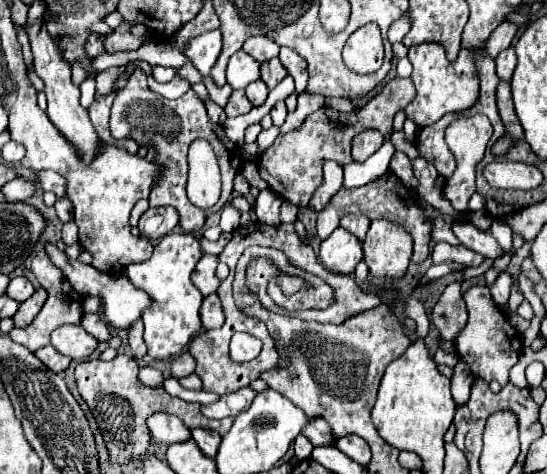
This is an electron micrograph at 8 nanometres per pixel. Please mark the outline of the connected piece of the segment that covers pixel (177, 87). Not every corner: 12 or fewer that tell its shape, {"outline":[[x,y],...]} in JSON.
{"outline":[[177,74],[159,84],[147,75],[149,88],[169,100],[180,98],[190,88]]}

